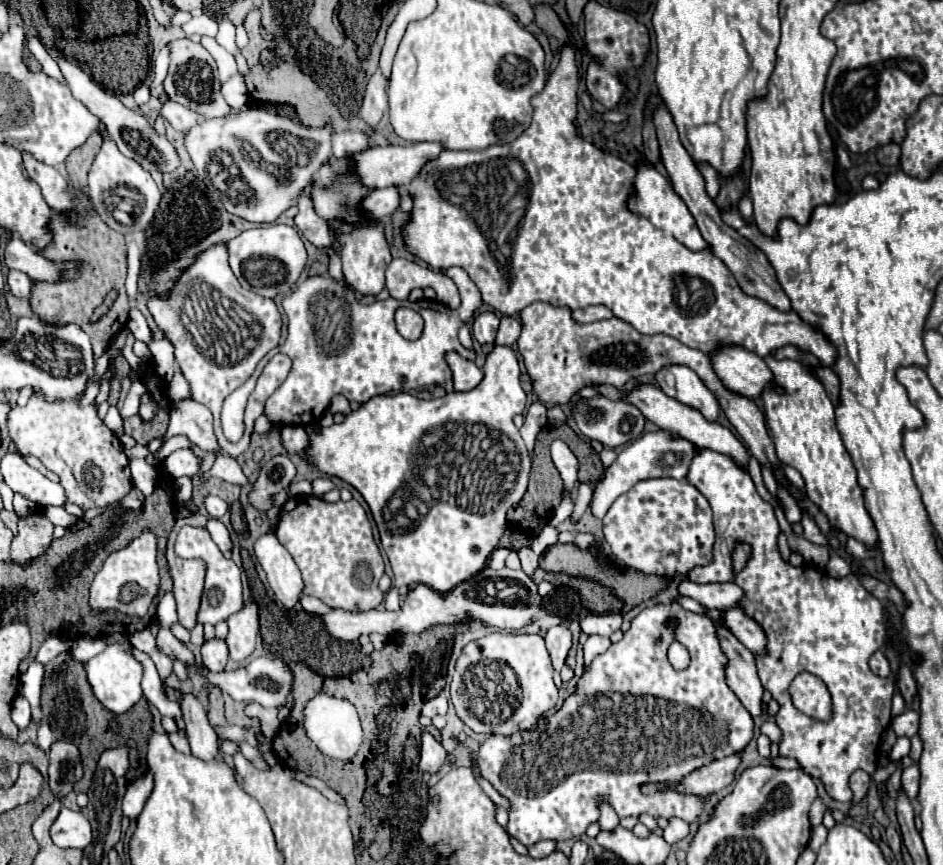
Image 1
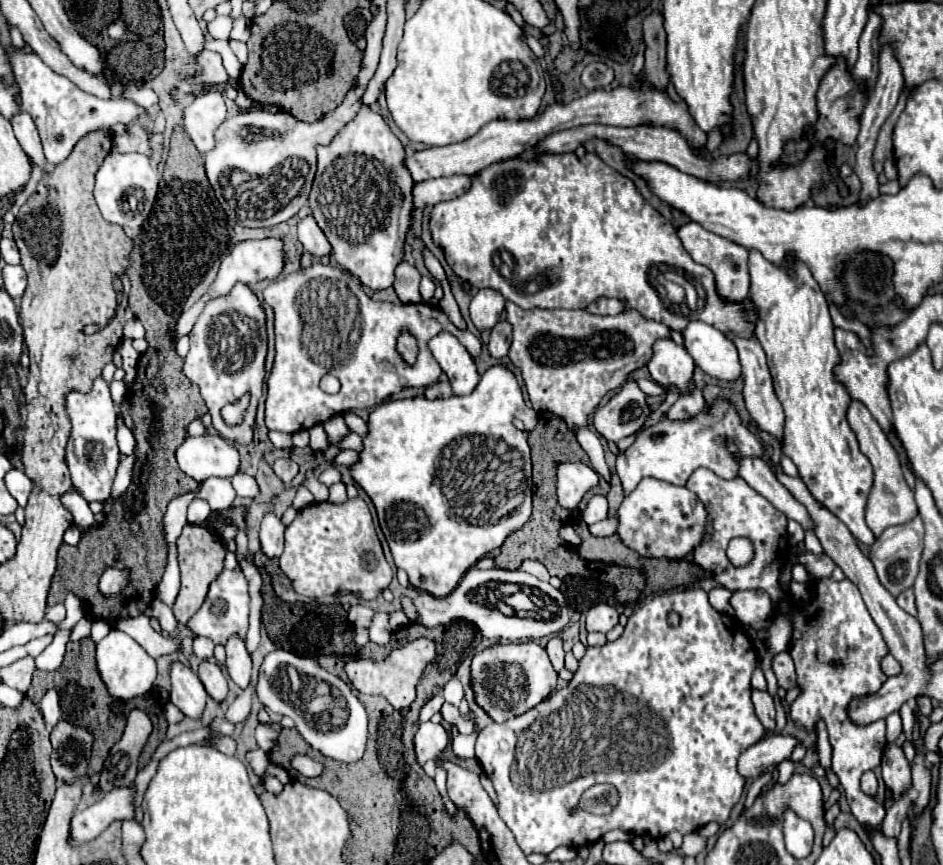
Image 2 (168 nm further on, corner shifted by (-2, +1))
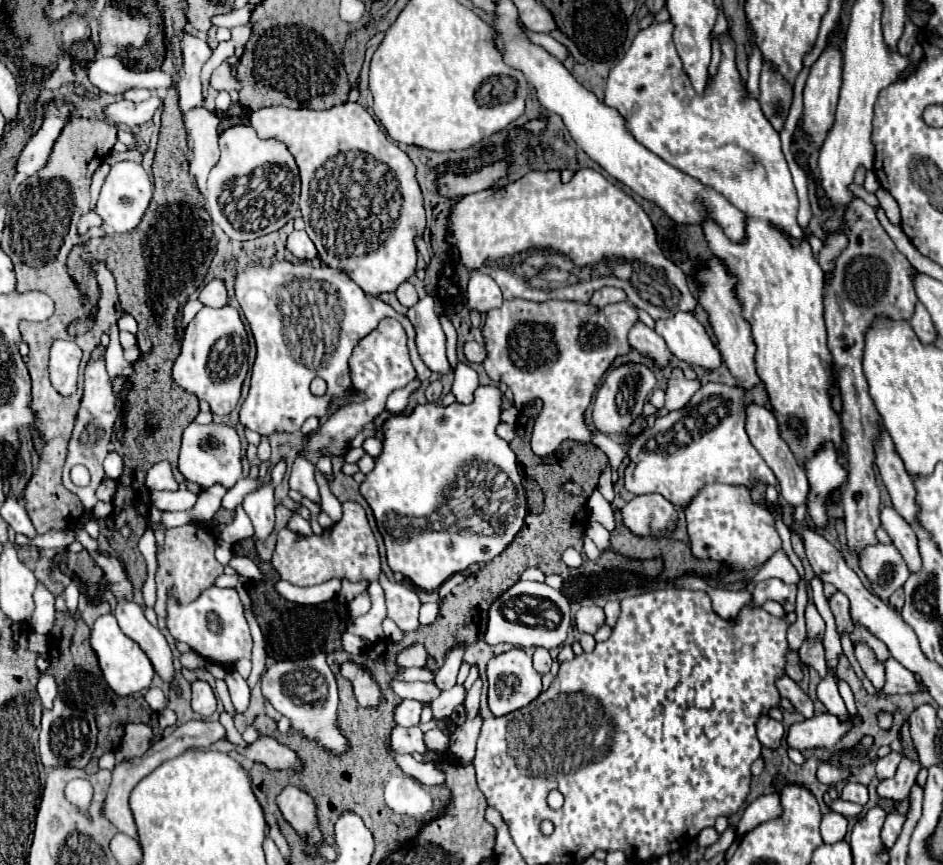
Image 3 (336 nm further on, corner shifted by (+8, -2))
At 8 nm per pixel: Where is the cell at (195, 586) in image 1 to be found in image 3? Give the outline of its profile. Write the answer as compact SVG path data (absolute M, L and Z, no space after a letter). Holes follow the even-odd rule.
M181 525L181 527L173 527L171 531L167 531L165 535L165 547L159 555L159 571L157 571L157 603L155 603L155 613L159 619L165 619L167 615L167 599L169 593L177 603L191 603L195 601L207 587L211 587L215 583L215 579L223 573L223 565L215 559L215 545L217 541L207 535L201 533L199 537L199 529L195 525Z

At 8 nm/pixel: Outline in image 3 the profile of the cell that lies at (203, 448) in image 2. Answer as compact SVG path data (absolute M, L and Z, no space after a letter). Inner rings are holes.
M191 423L183 431L183 441L179 451L179 471L187 481L197 483L203 489L211 487L213 483L221 483L227 489L233 487L243 477L241 445L235 429L227 425L217 425L217 423L209 423L209 425Z

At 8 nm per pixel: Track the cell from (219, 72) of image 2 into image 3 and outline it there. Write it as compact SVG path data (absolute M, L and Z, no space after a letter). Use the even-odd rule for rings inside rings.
M227 63L219 65L213 71L213 75L211 75L211 87L217 89L217 91L233 91L233 89L239 89L237 79L235 77L231 79L231 75L229 75L229 65Z

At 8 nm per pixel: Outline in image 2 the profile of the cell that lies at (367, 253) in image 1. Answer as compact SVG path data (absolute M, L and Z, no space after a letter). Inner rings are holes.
M361 102L359 112L327 146L317 146L317 174L309 194L311 214L331 244L341 268L357 274L363 286L385 290L393 286L395 268L405 260L405 238L413 226L413 178L405 166L405 148L385 118Z

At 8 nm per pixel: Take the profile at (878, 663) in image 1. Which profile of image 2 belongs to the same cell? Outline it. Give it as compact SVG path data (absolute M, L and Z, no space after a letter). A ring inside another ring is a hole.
M887 654L887 656L883 658L881 668L883 668L883 672L885 672L887 676L897 676L897 674L901 674L901 664L899 664L891 654Z

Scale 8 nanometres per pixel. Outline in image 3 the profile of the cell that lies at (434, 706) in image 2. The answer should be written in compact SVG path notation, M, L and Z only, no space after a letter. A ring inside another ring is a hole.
M413 699L401 701L401 705L399 705L397 711L395 711L395 721L397 721L397 725L403 725L403 727L419 725L421 709L423 709L423 703L421 703L421 701L413 701Z

